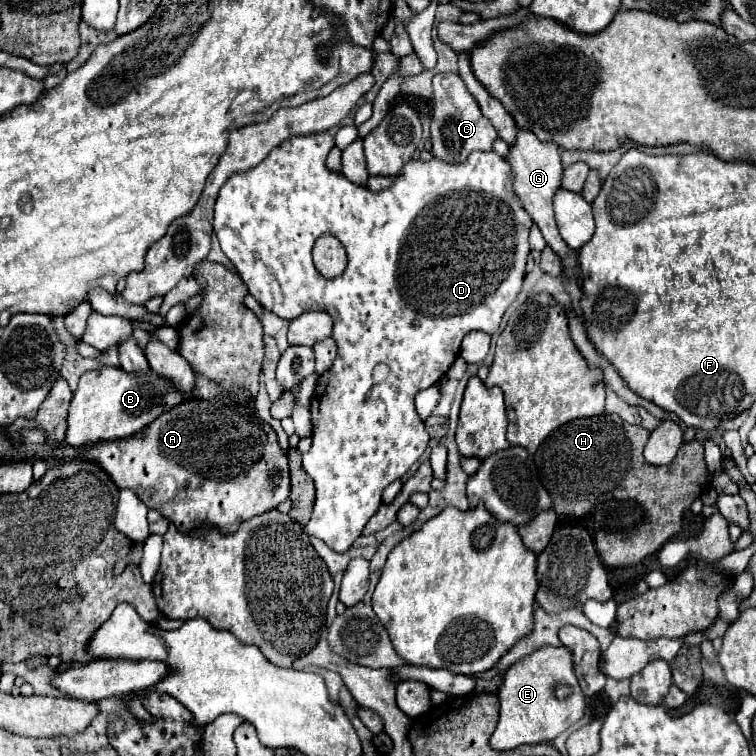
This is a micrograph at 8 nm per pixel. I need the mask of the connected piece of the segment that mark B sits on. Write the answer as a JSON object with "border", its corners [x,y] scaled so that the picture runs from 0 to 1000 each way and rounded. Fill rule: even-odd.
{"border":[[[136,481],[126,489],[112,492],[104,503],[97,532],[91,537],[86,587],[104,590],[115,585],[123,587],[128,582],[171,579],[197,563],[197,558],[202,558],[208,550],[245,529],[247,524],[234,516],[229,505],[216,503],[202,489],[194,489],[192,495],[179,495]]]}

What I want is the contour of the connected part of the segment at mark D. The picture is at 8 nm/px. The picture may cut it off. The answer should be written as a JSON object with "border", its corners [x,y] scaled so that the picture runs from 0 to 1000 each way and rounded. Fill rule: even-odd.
{"border":[[[435,175],[380,183],[377,188],[372,188],[372,193],[366,193],[366,198],[356,201],[351,214],[345,214],[343,220],[337,220],[327,228],[306,233],[295,243],[287,270],[284,270],[282,299],[284,299],[284,312],[290,315],[292,331],[298,333],[298,339],[308,349],[308,354],[313,354],[329,389],[337,392],[337,397],[351,410],[372,418],[374,423],[388,423],[398,413],[427,410],[427,413],[438,415],[438,421],[443,426],[440,450],[446,455],[446,474],[443,474],[440,484],[427,497],[422,497],[419,516],[417,516],[417,524],[411,532],[414,587],[411,587],[411,595],[406,601],[401,601],[401,619],[414,632],[417,646],[419,646],[414,683],[411,683],[409,693],[403,696],[403,704],[409,709],[427,714],[435,725],[440,725],[446,730],[456,730],[478,709],[483,693],[504,669],[504,651],[509,648],[509,643],[517,640],[520,635],[533,632],[538,627],[538,622],[557,606],[557,601],[565,593],[567,574],[562,569],[560,556],[549,545],[549,534],[546,534],[549,521],[560,513],[578,508],[591,495],[594,484],[602,479],[602,474],[607,468],[607,458],[610,458],[610,450],[615,447],[615,442],[620,442],[626,437],[636,437],[642,442],[655,442],[660,437],[663,421],[665,421],[668,410],[673,407],[673,402],[684,394],[692,368],[694,368],[694,349],[697,349],[697,339],[702,333],[700,304],[705,299],[705,291],[694,280],[684,257],[679,254],[679,225],[676,225],[673,214],[655,201],[647,201],[647,204],[626,201],[615,214],[610,214],[610,220],[594,220],[591,214],[583,214],[578,209],[570,209],[565,214],[544,212],[530,222],[525,238],[515,249],[509,249],[504,254],[491,254],[485,246],[467,246],[467,241],[462,241],[454,230],[438,228],[430,220],[430,209],[440,193],[443,193],[443,183]],[[427,310],[440,310],[443,315],[448,315],[462,339],[459,357],[446,368],[427,368],[411,344],[414,323]]]}

